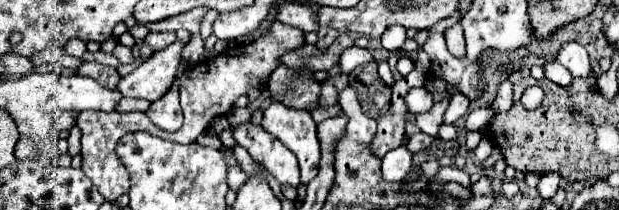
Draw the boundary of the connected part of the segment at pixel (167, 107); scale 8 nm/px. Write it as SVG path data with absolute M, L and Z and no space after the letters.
M183 59L181 65L179 65L179 71L177 71L177 77L171 85L171 89L161 97L157 99L155 103L151 103L151 107L147 109L147 117L161 129L165 131L177 131L181 125L183 125L183 113L181 113L181 107L179 107L179 79L185 71L189 63Z

